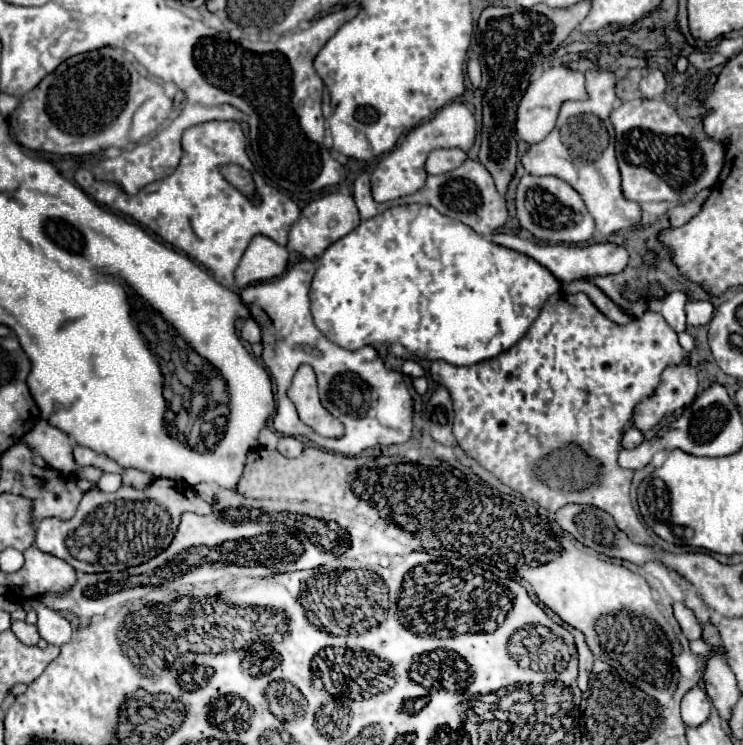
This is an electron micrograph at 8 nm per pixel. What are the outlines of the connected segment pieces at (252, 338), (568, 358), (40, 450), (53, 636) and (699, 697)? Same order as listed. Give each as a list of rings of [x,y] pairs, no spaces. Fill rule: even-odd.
[[[248,318],[248,320],[244,322],[244,328],[242,328],[242,338],[244,338],[244,340],[248,340],[250,344],[254,344],[254,342],[260,342],[260,338],[262,338],[262,332],[260,332],[260,326],[256,324],[256,320]]]
[[[556,292],[544,302],[540,316],[534,320],[526,336],[510,350],[474,366],[454,366],[444,360],[436,360],[430,366],[430,376],[438,384],[446,386],[452,394],[456,412],[454,436],[458,446],[466,452],[466,456],[474,458],[480,466],[490,470],[502,484],[520,492],[524,499],[529,498],[548,512],[556,512],[572,502],[596,506],[612,514],[616,526],[624,530],[634,542],[648,544],[646,528],[630,504],[628,490],[632,482],[632,470],[620,468],[618,464],[620,440],[626,426],[632,422],[636,404],[654,396],[662,370],[668,366],[678,366],[686,360],[690,360],[690,352],[678,344],[678,334],[666,324],[662,314],[646,312],[640,320],[618,326],[608,320],[588,300],[588,296]]]
[[[40,420],[22,438],[22,442],[26,442],[34,450],[34,454],[40,454],[52,468],[62,470],[66,474],[72,474],[74,470],[78,470],[68,436],[58,428],[52,428],[46,420]]]
[[[28,600],[28,602],[24,602],[24,606],[38,612],[38,624],[36,626],[40,630],[40,636],[48,644],[62,646],[72,638],[72,624],[62,614],[42,606],[38,600]]]
[[[692,688],[684,698],[682,698],[682,720],[688,726],[700,726],[710,718],[710,708],[712,702],[708,700],[706,690],[702,688]]]

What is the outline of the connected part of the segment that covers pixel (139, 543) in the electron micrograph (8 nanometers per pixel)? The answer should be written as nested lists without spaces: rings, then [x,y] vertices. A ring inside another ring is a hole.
[[[158,478],[144,490],[122,486],[112,494],[104,494],[92,488],[84,492],[72,520],[62,522],[58,518],[44,518],[36,526],[36,546],[46,554],[66,560],[74,570],[80,570],[80,572],[122,572],[126,568],[144,564],[150,558],[164,552],[164,548],[168,548],[168,544],[172,542],[172,536],[176,534],[180,516],[184,512],[196,512],[206,516],[206,514],[212,514],[212,506],[204,502],[200,496],[196,496],[196,492],[190,486],[180,488],[174,480],[168,480],[168,478]]]

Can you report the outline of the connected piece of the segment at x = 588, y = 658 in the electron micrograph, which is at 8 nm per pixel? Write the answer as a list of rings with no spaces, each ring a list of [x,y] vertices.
[[[572,630],[574,638],[576,638],[576,646],[578,646],[578,669],[579,674],[577,678],[577,685],[582,692],[588,688],[590,680],[590,670],[592,670],[594,664],[594,656],[586,644],[586,638],[582,632],[578,630]]]

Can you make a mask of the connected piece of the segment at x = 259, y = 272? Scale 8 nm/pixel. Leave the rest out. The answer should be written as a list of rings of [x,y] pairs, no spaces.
[[[256,236],[248,244],[236,268],[236,286],[246,288],[252,282],[282,276],[286,272],[286,264],[288,264],[288,250],[284,246],[278,246],[274,240],[266,236]]]

